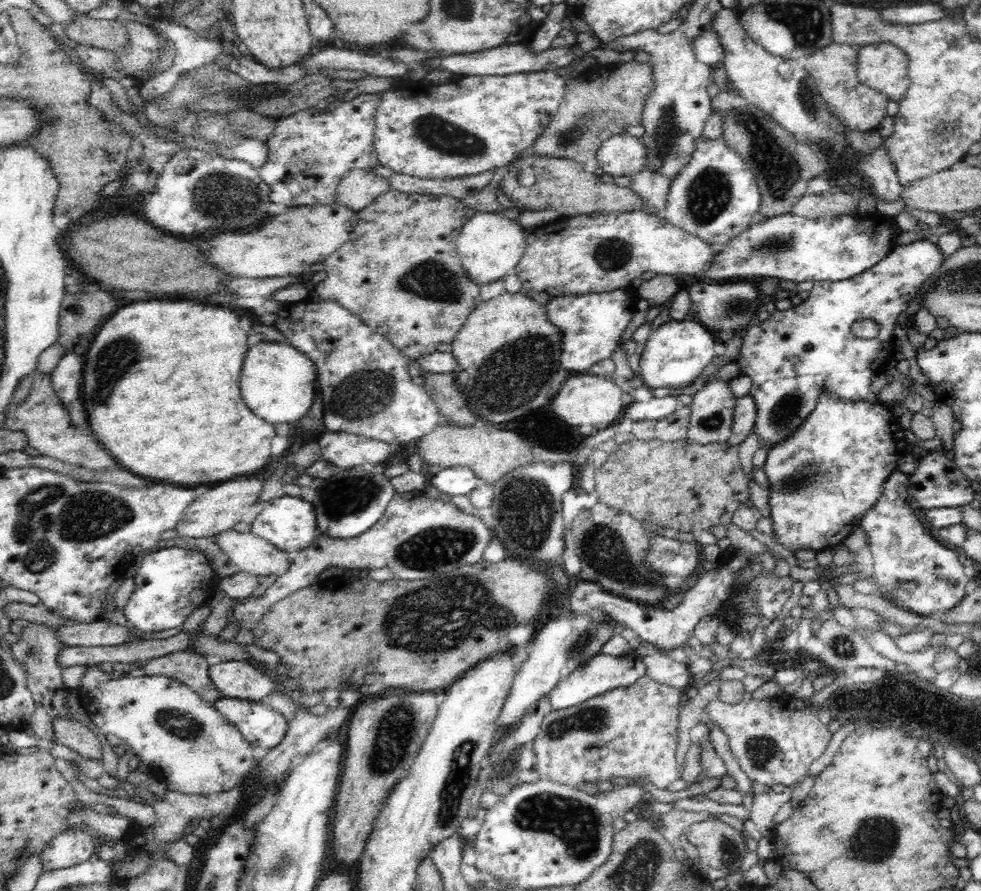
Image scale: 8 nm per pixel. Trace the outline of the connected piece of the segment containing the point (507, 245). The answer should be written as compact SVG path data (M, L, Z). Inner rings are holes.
M476 211L468 218L456 239L456 248L469 280L481 288L513 273L524 256L528 232L524 230L516 220L495 212Z

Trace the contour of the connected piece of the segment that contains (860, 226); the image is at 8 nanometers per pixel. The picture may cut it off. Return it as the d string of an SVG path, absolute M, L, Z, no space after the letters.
M844 213L843 215L828 215L813 219L788 214L772 215L765 217L763 221L752 223L747 229L740 231L727 245L717 250L716 258L713 258L712 266L703 272L702 278L708 282L720 283L730 278L778 278L792 280L792 282L804 282L805 280L840 281L858 276L872 269L878 262L884 261L888 254L898 244L898 228L894 226L894 217L880 214L865 213L862 216Z

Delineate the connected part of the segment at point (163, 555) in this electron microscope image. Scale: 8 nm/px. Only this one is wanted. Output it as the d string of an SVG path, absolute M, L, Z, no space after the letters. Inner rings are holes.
M181 547L146 552L134 575L136 588L124 606L128 622L140 632L164 632L182 626L184 620L207 604L218 587L218 576L200 551Z

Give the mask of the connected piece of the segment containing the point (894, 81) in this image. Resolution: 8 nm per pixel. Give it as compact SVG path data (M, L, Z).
M888 42L864 46L857 64L856 74L860 83L886 94L896 102L906 94L910 86L909 56L899 46Z

